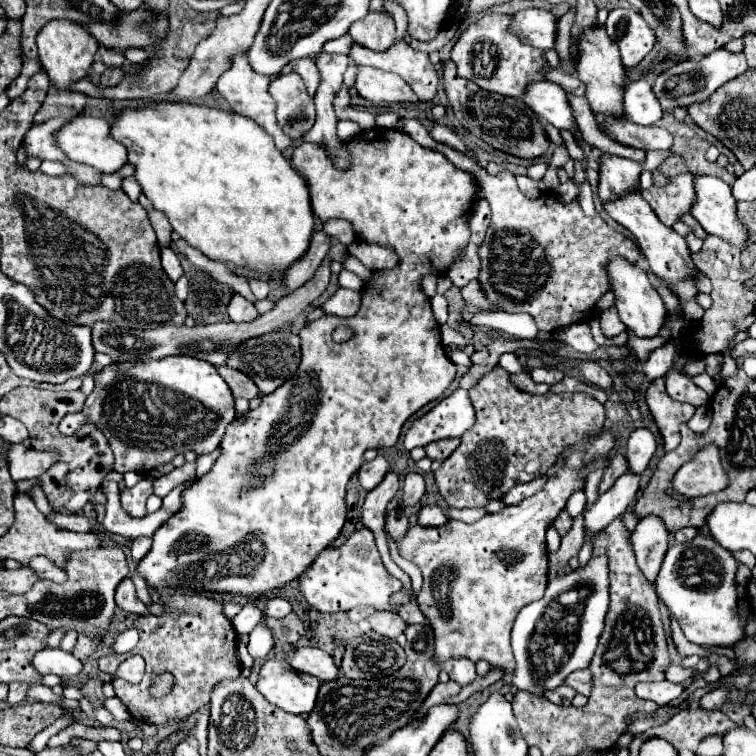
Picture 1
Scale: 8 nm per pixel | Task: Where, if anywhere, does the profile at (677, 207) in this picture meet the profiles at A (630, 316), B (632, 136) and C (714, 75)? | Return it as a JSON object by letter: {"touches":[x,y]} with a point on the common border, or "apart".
{"A":"apart","B":"apart","C":"apart"}

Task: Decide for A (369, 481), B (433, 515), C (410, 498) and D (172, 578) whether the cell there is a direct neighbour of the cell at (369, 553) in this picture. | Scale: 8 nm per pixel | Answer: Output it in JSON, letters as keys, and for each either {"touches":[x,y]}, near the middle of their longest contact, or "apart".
{"A":"apart","B":"apart","C":"apart","D":{"touches":[311,562]}}

